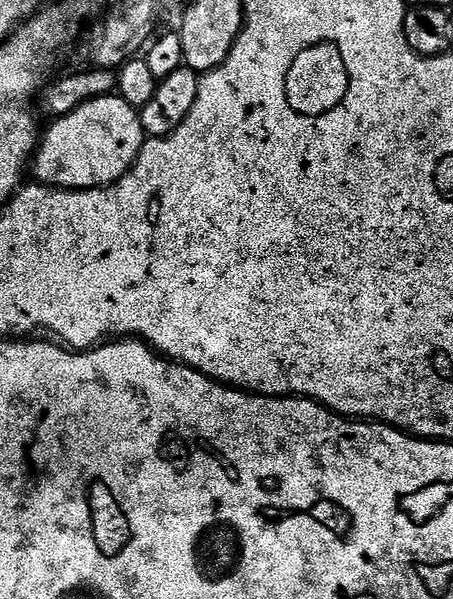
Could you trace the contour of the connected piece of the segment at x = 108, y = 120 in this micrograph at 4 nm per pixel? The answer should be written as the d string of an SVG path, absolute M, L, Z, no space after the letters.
M119 95L99 97L90 103L82 103L70 115L55 118L49 129L43 130L34 154L37 182L53 186L57 189L102 189L112 185L122 175L131 171L133 163L138 159L146 134L137 109L130 107Z

